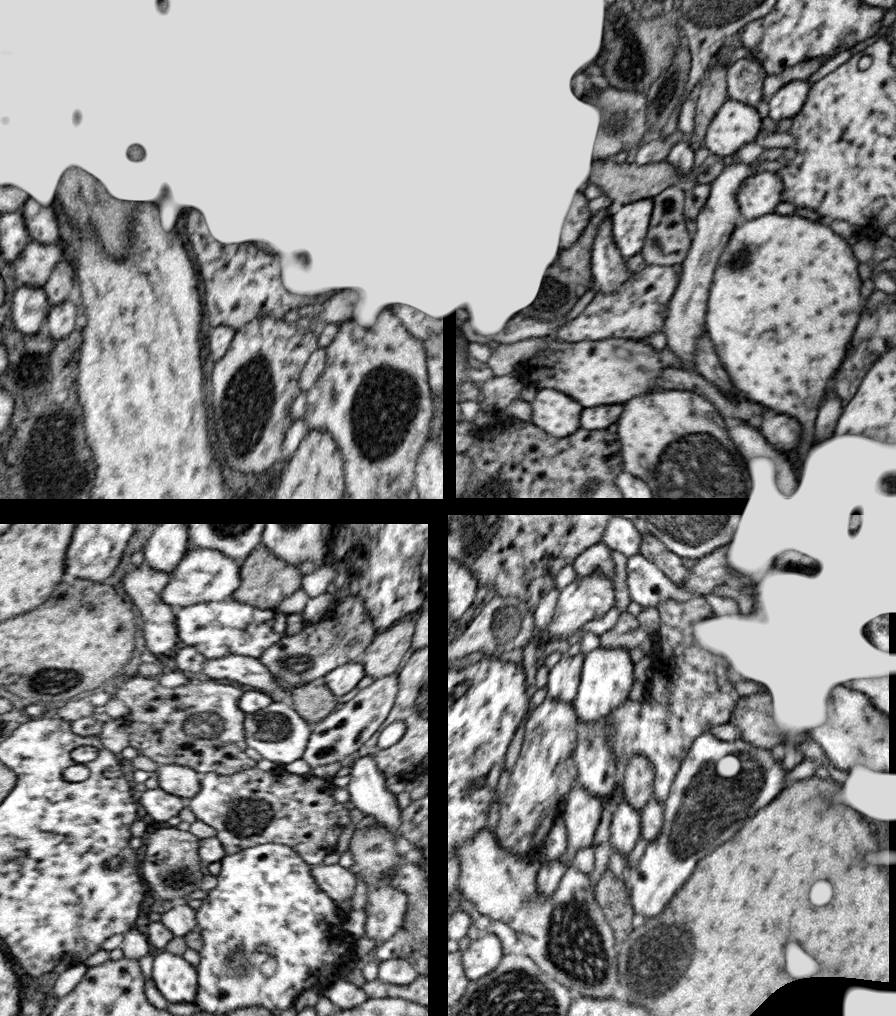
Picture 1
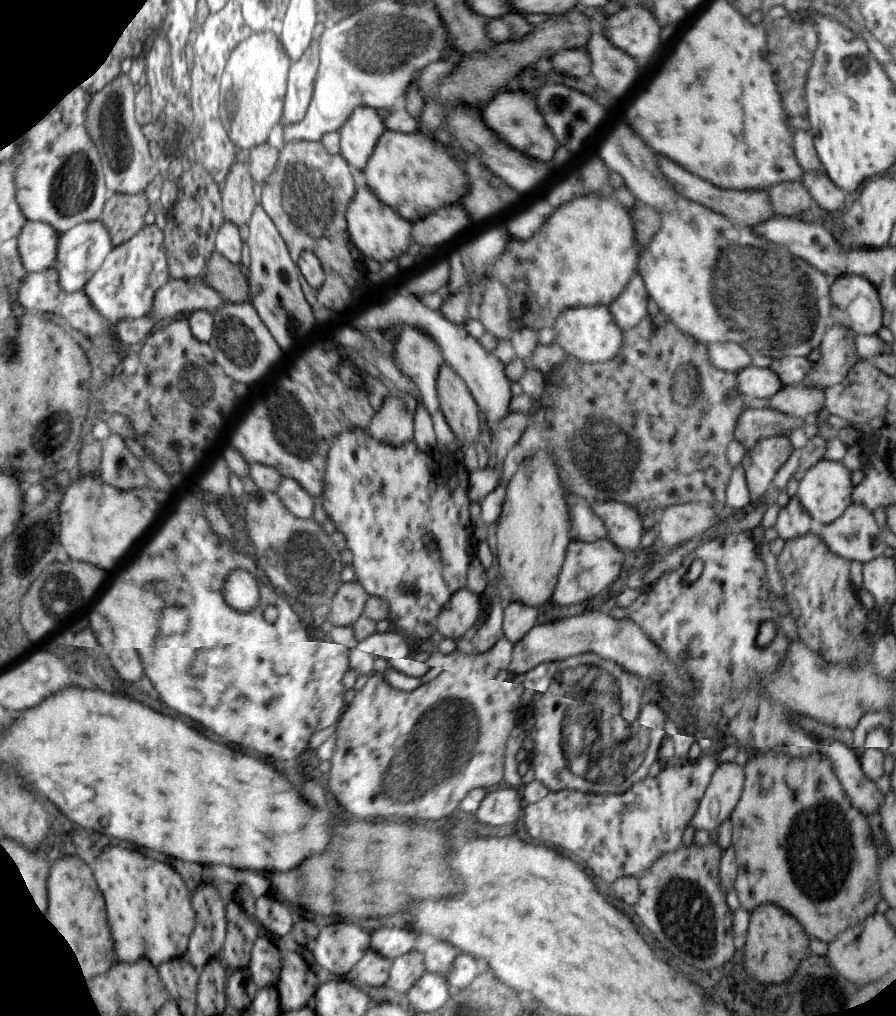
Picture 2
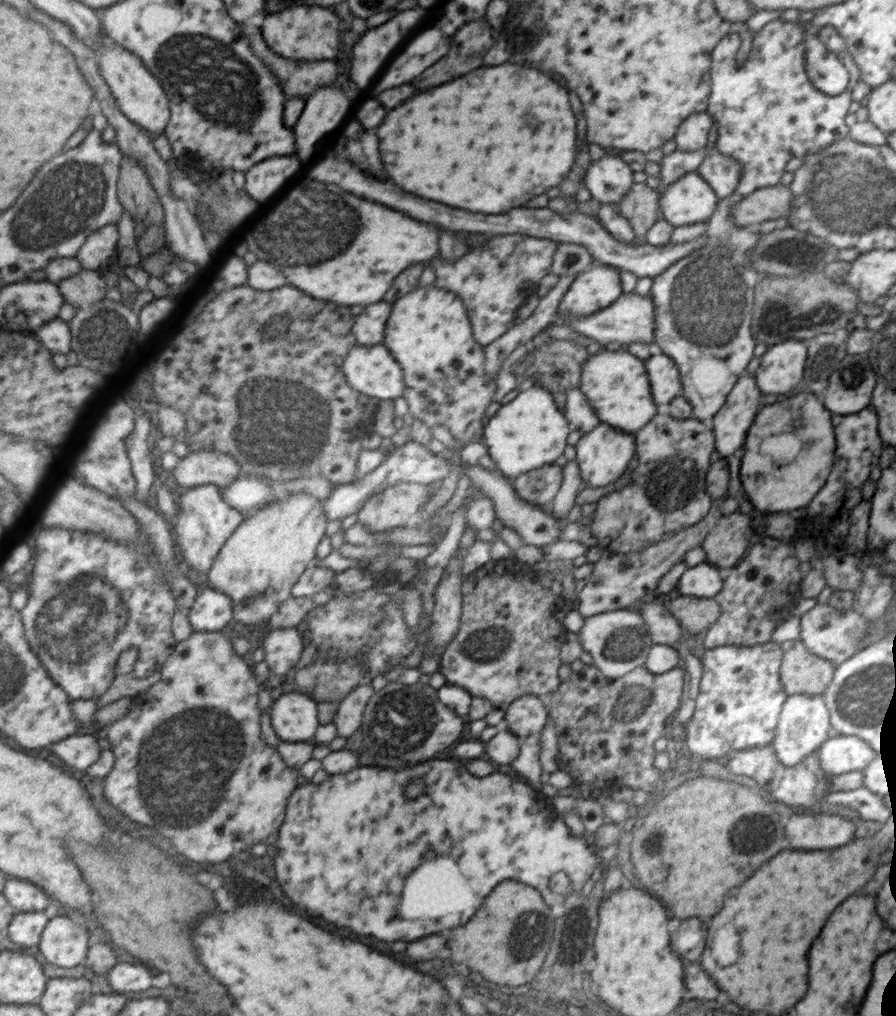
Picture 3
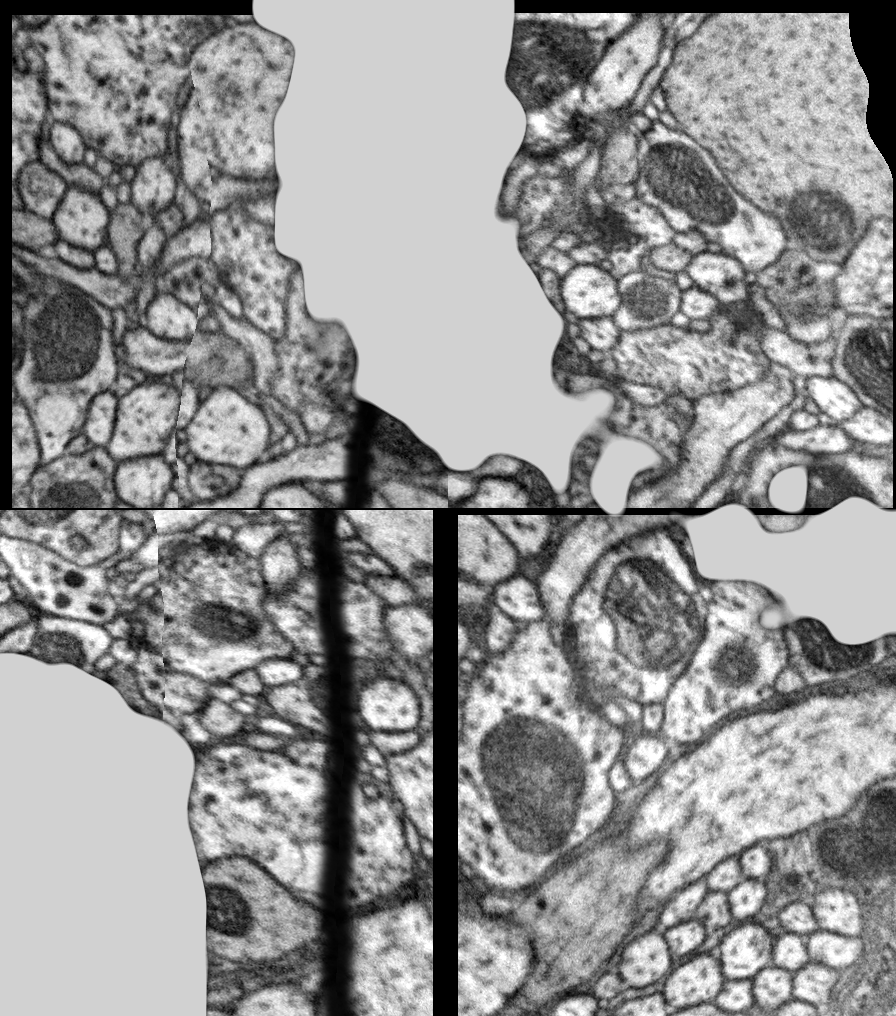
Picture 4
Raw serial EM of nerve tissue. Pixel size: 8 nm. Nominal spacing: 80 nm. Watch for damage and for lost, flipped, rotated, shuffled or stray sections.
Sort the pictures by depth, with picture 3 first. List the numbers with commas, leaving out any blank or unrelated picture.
3, 4, 2, 1

